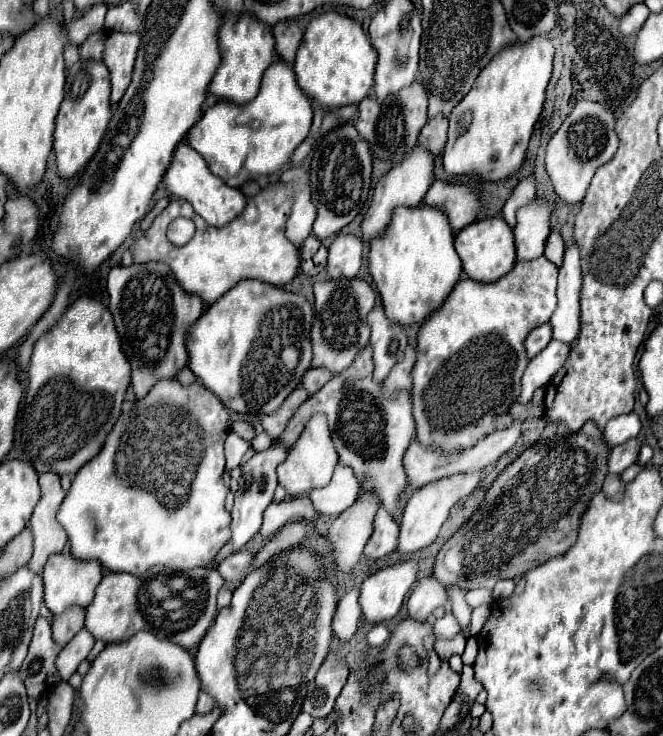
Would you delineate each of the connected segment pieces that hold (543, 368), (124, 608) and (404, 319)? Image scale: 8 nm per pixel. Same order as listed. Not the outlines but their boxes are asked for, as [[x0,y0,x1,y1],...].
[[519,342,569,404],[85,568,225,650],[369,204,463,324]]

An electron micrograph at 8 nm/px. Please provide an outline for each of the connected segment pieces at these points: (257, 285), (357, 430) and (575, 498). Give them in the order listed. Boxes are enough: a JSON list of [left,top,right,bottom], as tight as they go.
[[189,280,313,416],[275,346,415,492],[433,422,609,590]]

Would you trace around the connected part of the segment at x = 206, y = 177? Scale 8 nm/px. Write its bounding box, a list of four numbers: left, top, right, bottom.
[163,142,247,226]

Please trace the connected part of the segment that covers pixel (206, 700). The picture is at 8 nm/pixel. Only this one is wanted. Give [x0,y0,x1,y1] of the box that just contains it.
[197,692,215,714]

